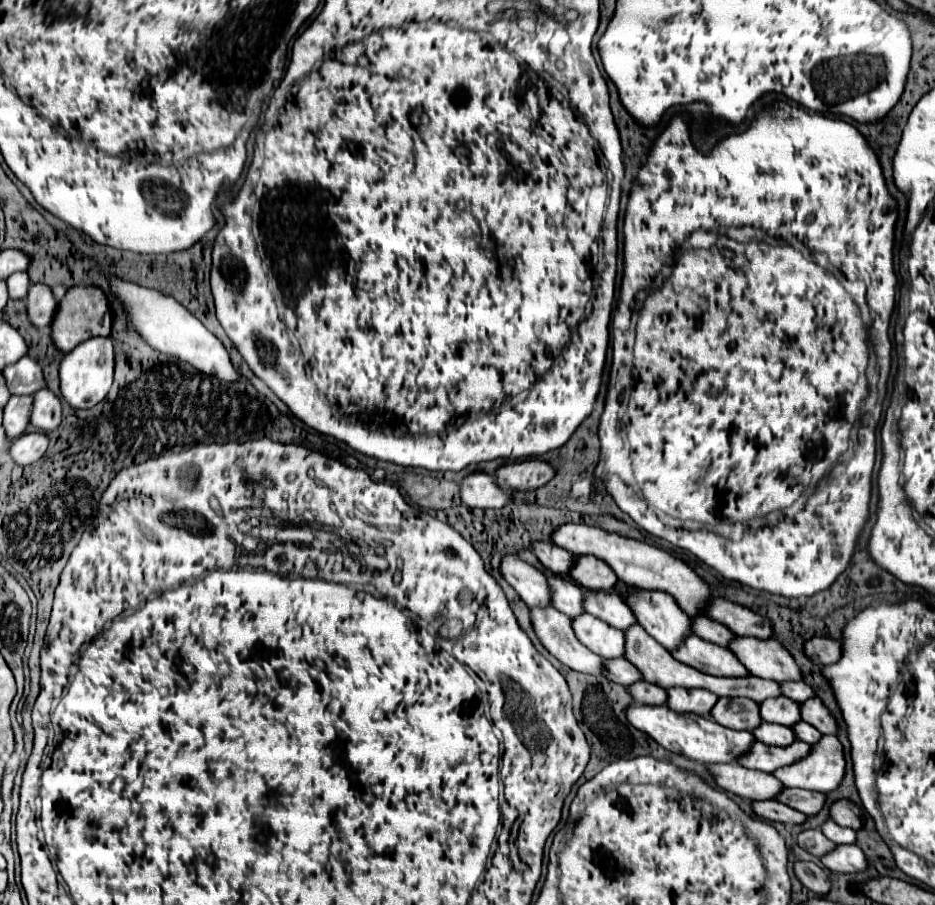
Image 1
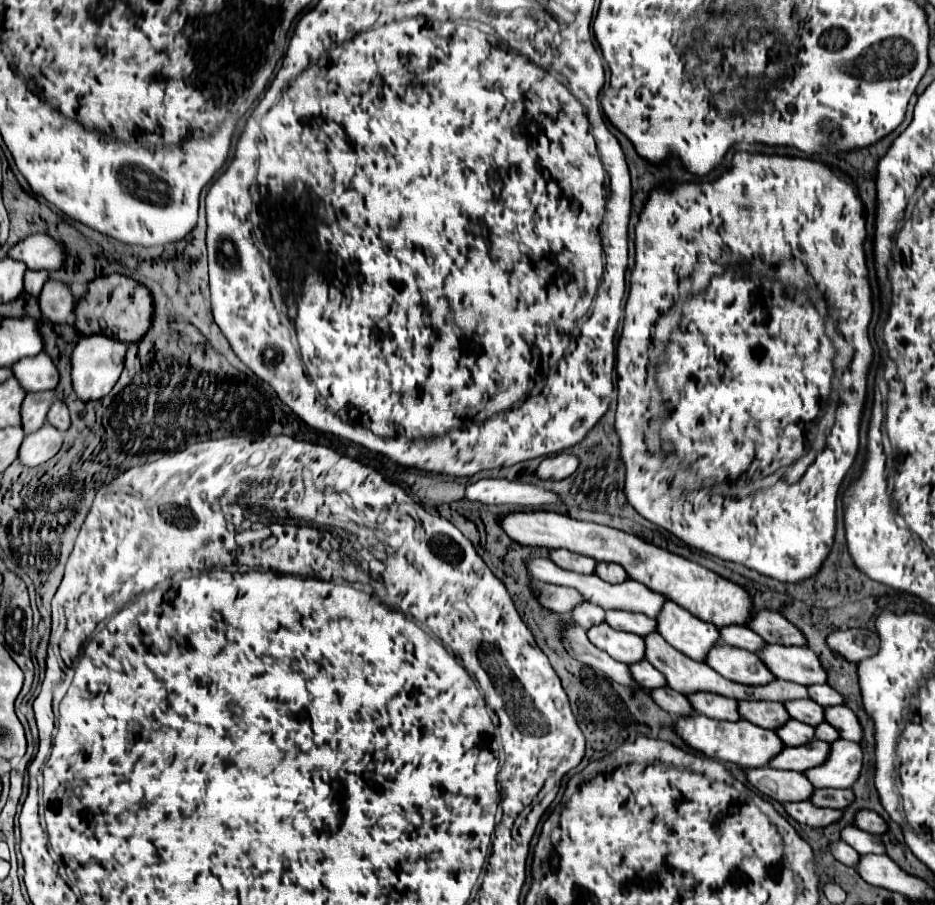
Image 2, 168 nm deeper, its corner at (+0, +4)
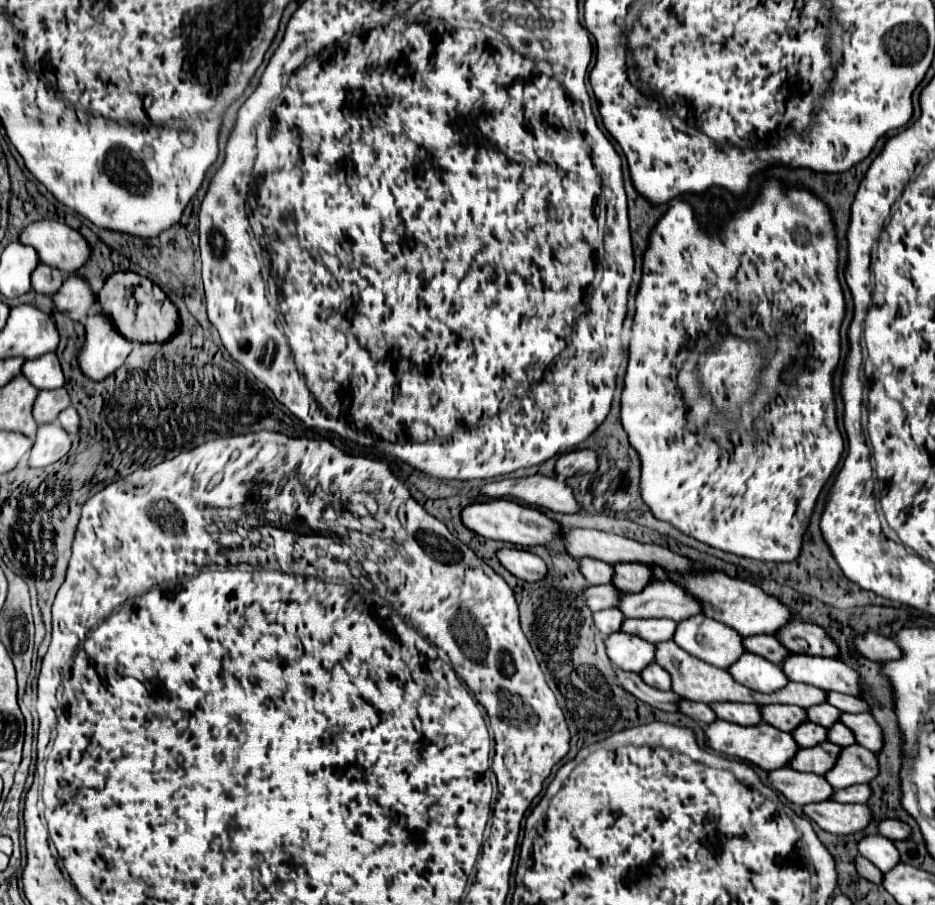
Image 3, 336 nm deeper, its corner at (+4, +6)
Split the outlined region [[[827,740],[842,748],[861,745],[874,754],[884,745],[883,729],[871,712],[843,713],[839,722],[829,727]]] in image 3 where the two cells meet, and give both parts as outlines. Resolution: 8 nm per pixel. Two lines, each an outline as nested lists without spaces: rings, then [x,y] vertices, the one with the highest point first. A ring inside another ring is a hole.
[[[871,712],[843,713],[839,722],[854,732],[856,744],[866,747],[874,754],[880,753],[884,745],[883,729]]]
[[[837,722],[829,727],[827,740],[842,748],[856,744],[854,732],[842,722]]]

